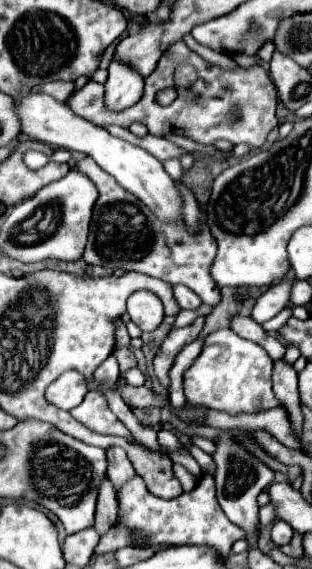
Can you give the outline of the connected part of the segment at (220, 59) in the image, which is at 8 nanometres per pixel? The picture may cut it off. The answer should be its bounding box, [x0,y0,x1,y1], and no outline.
[184,34,238,70]

